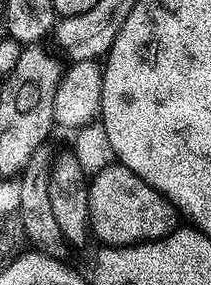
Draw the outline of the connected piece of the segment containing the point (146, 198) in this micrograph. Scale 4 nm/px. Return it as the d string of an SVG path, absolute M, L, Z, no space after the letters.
M113 164L89 179L90 191L90 228L93 237L99 238L102 246L136 246L140 242L155 242L158 238L166 238L180 226L178 210L156 188L152 188L136 172L127 166Z

